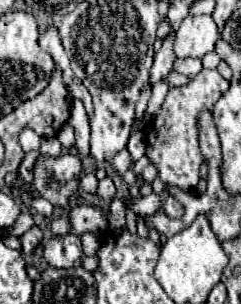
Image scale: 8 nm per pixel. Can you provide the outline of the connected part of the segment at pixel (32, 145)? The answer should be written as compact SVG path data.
M21 129L19 133L19 143L23 147L25 153L29 151L37 151L39 145L41 145L41 137L37 133L33 133L33 129Z

